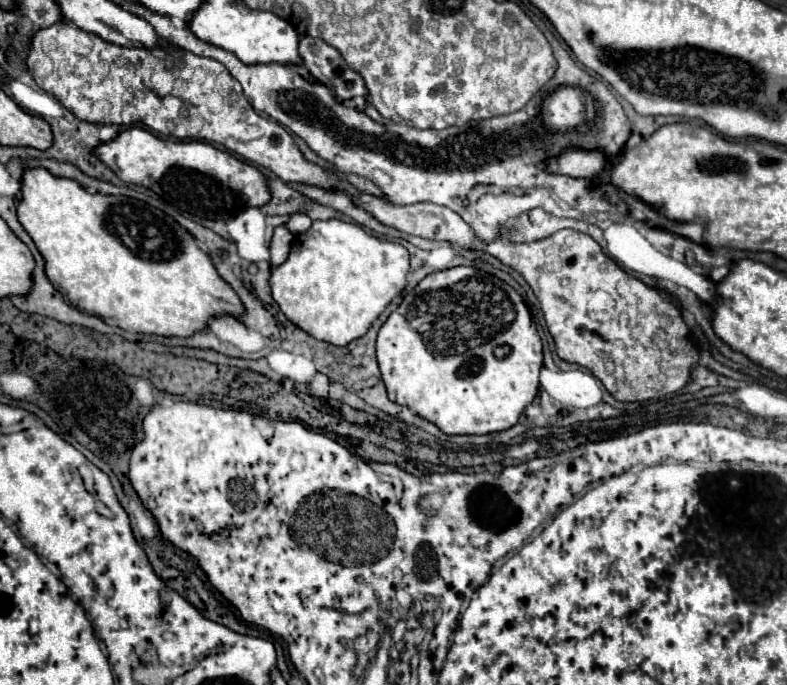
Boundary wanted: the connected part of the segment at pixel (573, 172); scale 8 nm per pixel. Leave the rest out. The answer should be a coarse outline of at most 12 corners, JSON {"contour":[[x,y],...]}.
{"contour":[[566,151],[548,169],[570,177],[604,171],[600,151]]}

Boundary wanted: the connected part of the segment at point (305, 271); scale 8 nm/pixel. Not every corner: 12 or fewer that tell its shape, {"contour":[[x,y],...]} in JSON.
{"contour":[[314,221],[270,285],[280,311],[346,347],[404,291],[408,251]]}

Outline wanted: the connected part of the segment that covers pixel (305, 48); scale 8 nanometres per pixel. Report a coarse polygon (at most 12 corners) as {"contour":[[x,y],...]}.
{"contour":[[300,37],[310,75],[336,97],[366,97],[362,77],[322,39]]}

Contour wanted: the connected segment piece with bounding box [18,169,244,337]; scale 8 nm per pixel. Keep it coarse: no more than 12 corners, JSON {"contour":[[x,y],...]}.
{"contour":[[46,169],[18,219],[54,289],[190,337],[244,305],[170,215]]}

